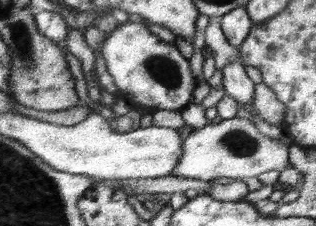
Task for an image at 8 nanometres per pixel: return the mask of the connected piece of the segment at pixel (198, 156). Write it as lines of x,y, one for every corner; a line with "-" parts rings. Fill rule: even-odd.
235,116
223,118
217,123
208,122
203,128
192,129
191,134
183,138
183,156
171,175
206,181
216,178
246,179
269,170
281,172
289,164
289,147
261,134
249,119

